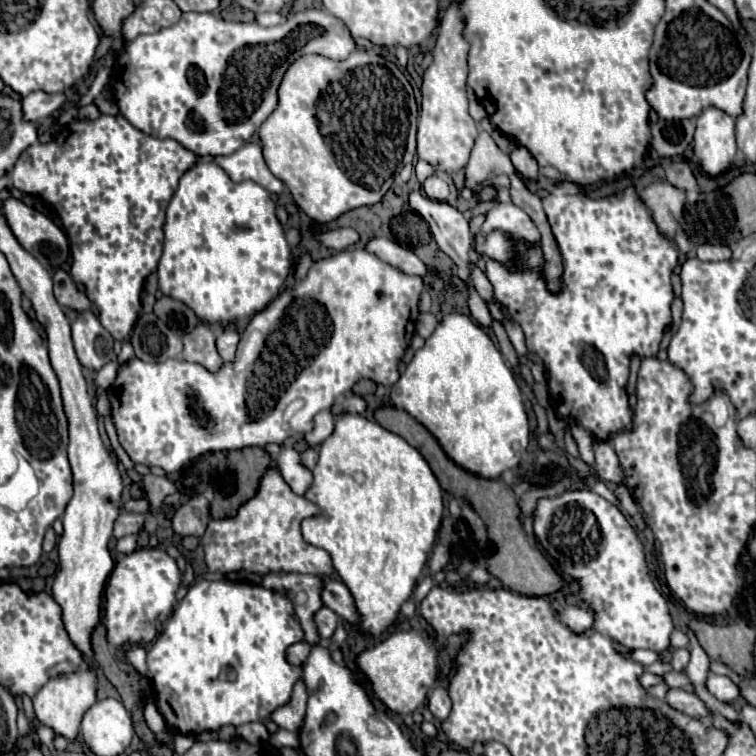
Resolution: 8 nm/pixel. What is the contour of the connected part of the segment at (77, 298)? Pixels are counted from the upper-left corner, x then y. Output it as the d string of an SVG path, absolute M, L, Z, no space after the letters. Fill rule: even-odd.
M62 269L56 271L54 295L56 295L56 299L58 299L60 305L70 307L74 311L86 311L86 309L90 309L90 299L82 291L78 291L74 279L66 271L62 271Z

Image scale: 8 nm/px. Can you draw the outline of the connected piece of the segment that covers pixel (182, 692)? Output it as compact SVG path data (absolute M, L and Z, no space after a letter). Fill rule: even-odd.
M198 581L174 609L170 621L148 651L148 677L156 691L156 707L168 727L176 733L198 735L218 731L222 725L242 725L266 719L274 709L288 703L294 683L302 677L302 667L292 667L284 659L288 645L304 639L300 623L292 617L292 603L286 595L260 585L232 581Z

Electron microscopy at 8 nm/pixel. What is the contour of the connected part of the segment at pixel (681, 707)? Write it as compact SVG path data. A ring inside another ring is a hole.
M668 689L666 699L664 699L672 709L678 709L680 713L686 713L690 717L706 719L710 717L710 711L704 707L704 703L688 689Z

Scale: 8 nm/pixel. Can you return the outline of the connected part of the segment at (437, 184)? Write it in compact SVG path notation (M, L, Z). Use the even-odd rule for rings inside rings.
M430 175L424 183L422 183L422 191L426 193L428 199L434 199L434 201L446 201L448 193L450 193L450 187L444 179L440 179L438 175Z

